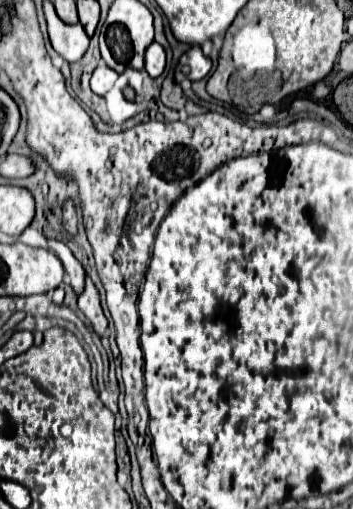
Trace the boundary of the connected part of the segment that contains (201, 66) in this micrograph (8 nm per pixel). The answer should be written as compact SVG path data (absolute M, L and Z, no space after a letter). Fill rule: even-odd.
M192 46L186 54L183 54L178 62L175 70L174 79L177 83L181 83L184 79L190 78L192 82L194 80L202 80L212 68L212 60L202 52L200 46ZM183 66L190 68L190 73L184 75L181 72Z

